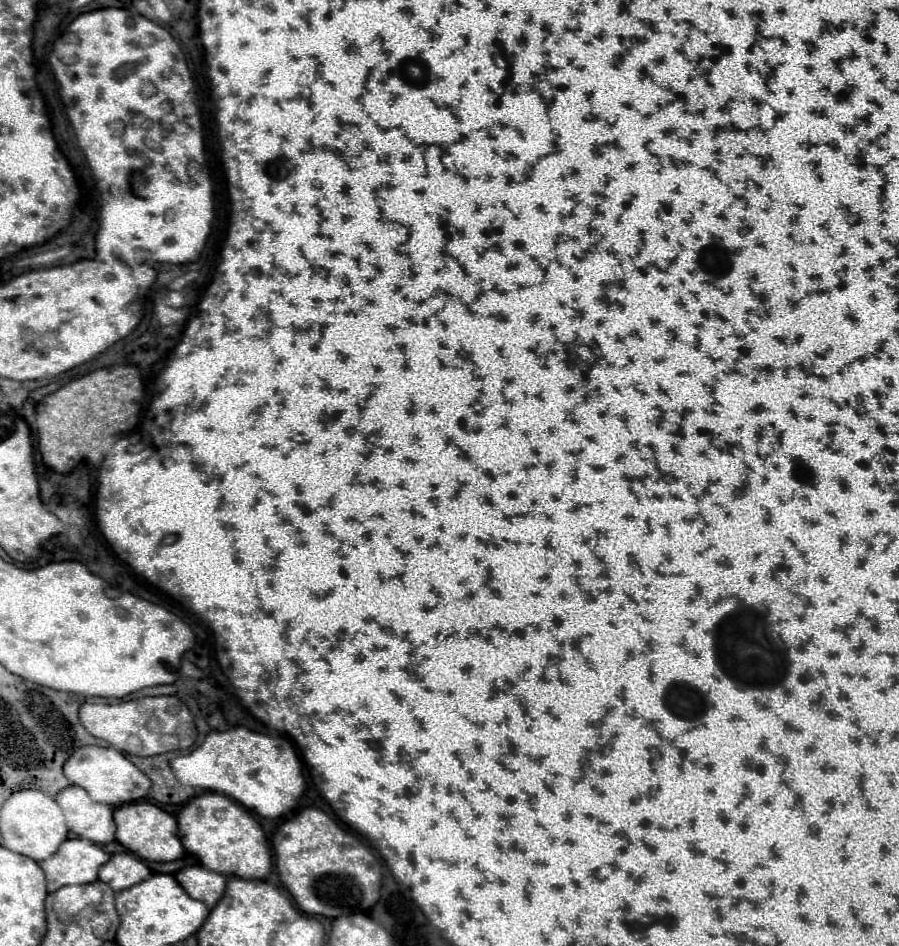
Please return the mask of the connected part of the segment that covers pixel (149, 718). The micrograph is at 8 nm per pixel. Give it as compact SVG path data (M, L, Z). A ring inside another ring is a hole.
M167 695L131 699L113 705L83 703L79 709L79 719L91 735L103 739L113 747L119 747L129 755L139 757L189 749L197 737L193 715L189 713L187 705L179 697L167 697Z

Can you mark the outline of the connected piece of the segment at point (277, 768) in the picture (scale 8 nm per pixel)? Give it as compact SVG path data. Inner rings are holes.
M245 727L231 731L211 731L203 745L187 755L171 759L171 769L179 783L223 793L261 817L281 817L291 811L305 789L301 759L289 737L269 737Z

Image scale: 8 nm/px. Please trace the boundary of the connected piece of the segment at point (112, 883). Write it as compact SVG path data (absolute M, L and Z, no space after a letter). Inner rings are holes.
M115 853L99 869L99 879L105 881L113 891L123 891L131 885L137 885L149 875L151 875L149 867L131 853Z

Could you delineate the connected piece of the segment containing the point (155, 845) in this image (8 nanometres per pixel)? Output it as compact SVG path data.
M137 801L137 803L129 803L129 805L121 805L115 809L113 813L115 825L117 825L117 833L115 839L127 847L131 853L139 855L145 861L175 861L183 855L183 845L177 837L177 821L173 815L169 815L167 811L159 809L153 803L147 801Z

